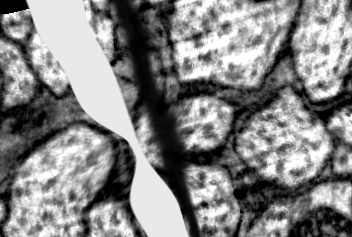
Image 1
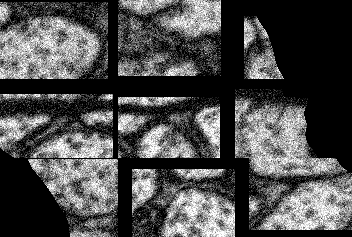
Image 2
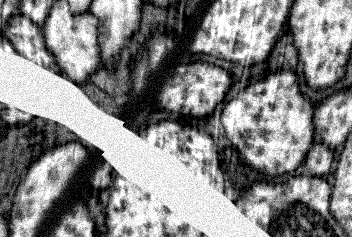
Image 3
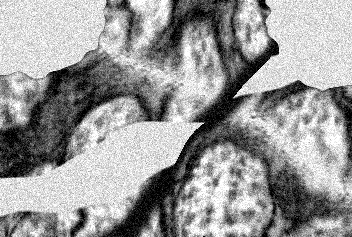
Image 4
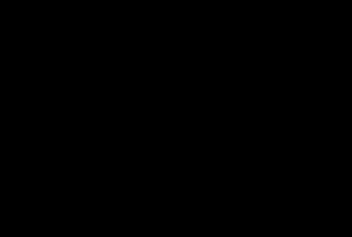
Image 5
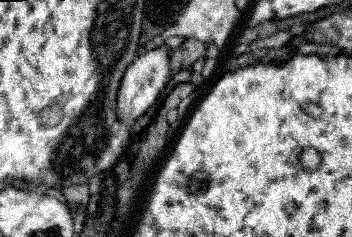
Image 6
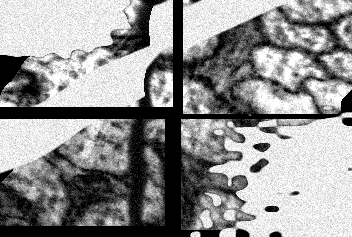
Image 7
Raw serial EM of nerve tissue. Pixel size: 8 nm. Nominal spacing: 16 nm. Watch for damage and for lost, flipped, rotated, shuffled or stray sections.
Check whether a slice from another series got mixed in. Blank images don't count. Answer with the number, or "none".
6

